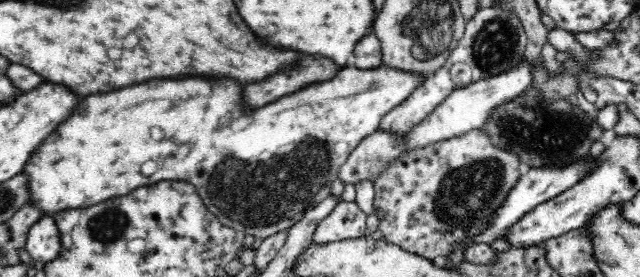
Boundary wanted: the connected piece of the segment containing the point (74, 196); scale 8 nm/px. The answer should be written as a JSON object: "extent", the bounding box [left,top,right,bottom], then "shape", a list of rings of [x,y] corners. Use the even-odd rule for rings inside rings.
{"extent":[24,64,423,238],"shape":[[[383,64],[374,69],[359,69],[356,66],[343,66],[334,78],[321,83],[312,83],[304,90],[298,90],[290,96],[282,96],[272,104],[266,104],[256,110],[244,110],[244,100],[242,92],[244,88],[236,80],[214,80],[214,78],[178,78],[178,80],[152,80],[146,84],[136,84],[130,88],[122,87],[114,92],[106,94],[90,95],[82,98],[78,106],[70,112],[70,116],[62,121],[62,124],[55,128],[54,132],[40,144],[26,162],[24,173],[28,179],[30,187],[30,198],[28,203],[36,205],[38,209],[44,211],[45,216],[54,216],[57,212],[66,209],[86,208],[93,204],[104,202],[119,196],[124,196],[138,187],[148,187],[161,180],[188,181],[196,187],[196,192],[200,195],[207,209],[219,218],[219,221],[234,230],[242,232],[244,235],[250,234],[255,238],[268,238],[280,230],[287,230],[294,226],[304,216],[306,211],[312,210],[320,204],[328,195],[332,182],[338,179],[340,167],[350,153],[357,147],[357,144],[371,132],[378,129],[384,115],[393,108],[400,105],[413,90],[423,83],[423,76],[416,76],[403,70],[388,68]],[[146,160],[156,160],[158,169],[151,176],[145,176],[140,171],[142,164]]]}

